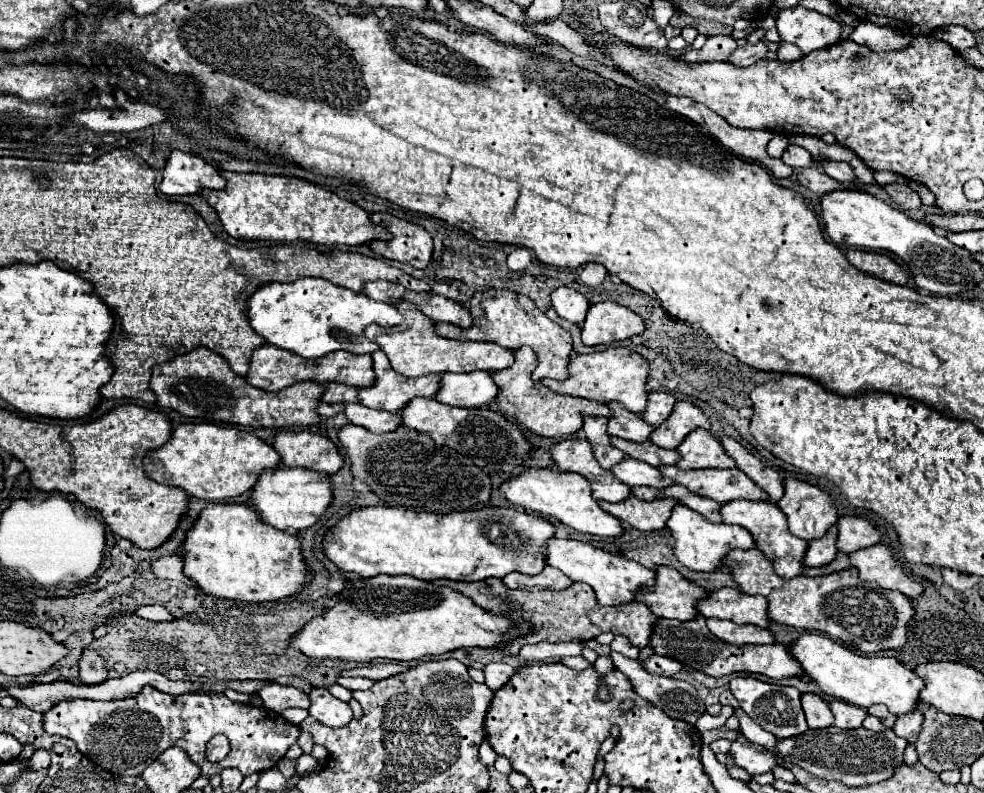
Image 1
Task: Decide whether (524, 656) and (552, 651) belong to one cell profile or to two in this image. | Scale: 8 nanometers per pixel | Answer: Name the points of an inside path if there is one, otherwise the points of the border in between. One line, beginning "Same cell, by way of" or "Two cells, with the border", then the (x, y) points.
Same cell, by way of (538, 653)

